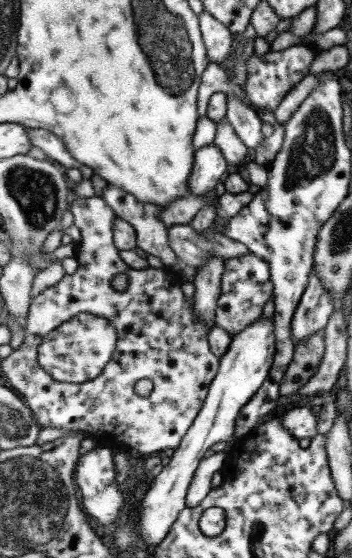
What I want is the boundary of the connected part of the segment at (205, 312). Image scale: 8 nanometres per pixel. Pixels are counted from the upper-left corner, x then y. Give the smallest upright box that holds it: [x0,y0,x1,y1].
[194,256,226,333]

